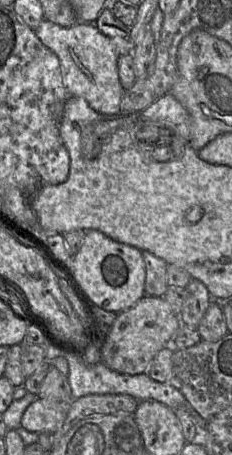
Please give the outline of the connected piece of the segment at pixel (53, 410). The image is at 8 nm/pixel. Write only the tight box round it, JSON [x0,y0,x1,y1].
[21,398,71,434]

